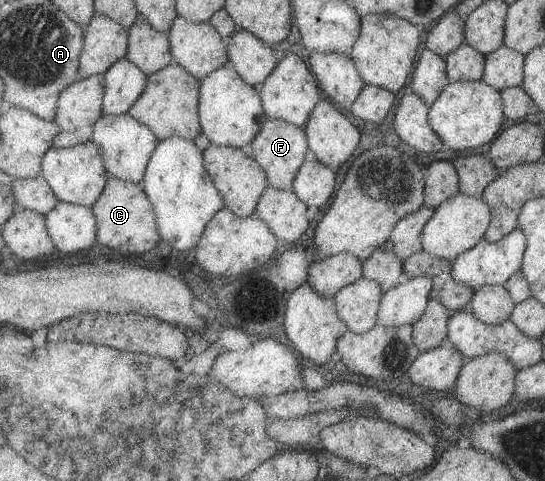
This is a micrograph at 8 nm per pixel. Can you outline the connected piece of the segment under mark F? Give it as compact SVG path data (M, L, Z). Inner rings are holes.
M268 118L263 129L249 148L254 158L266 169L269 185L277 189L294 191L294 181L303 167L310 142L305 128L285 120Z

